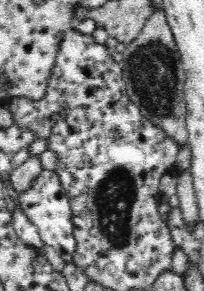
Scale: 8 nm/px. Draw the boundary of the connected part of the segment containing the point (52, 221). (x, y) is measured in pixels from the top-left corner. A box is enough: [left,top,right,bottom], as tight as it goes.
[18,169,77,263]

